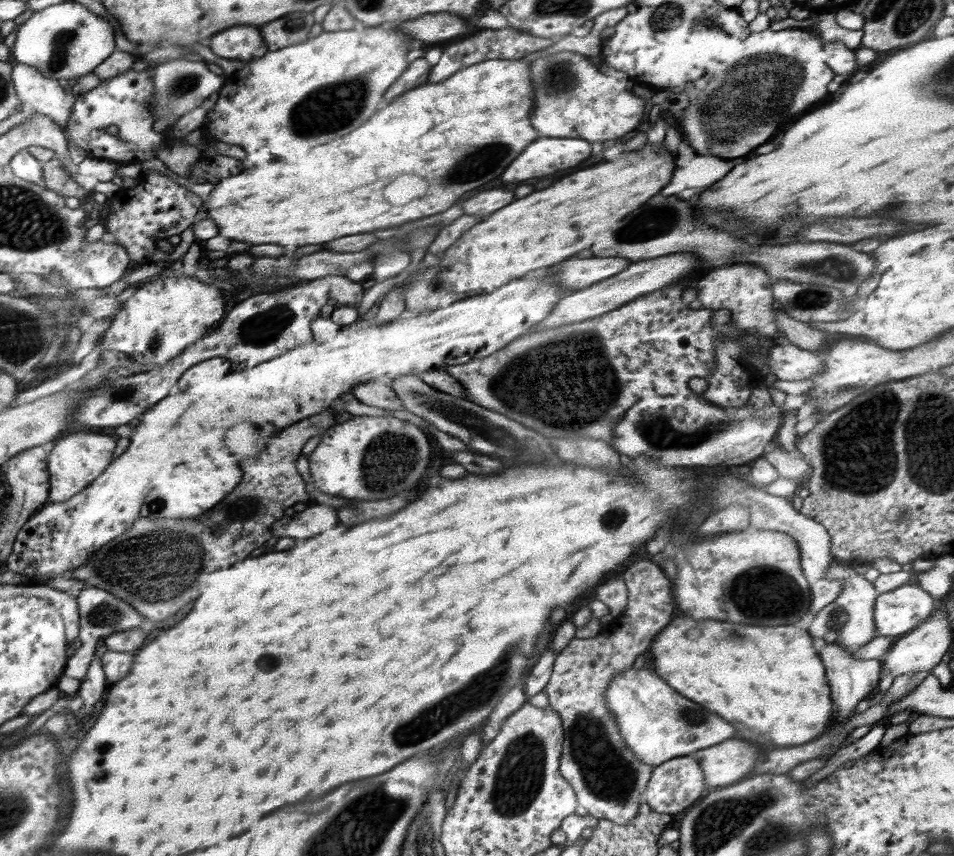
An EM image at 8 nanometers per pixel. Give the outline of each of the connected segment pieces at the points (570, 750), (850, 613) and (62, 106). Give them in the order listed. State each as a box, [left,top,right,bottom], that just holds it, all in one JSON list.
[[543,560,674,825],[808,558,879,653],[12,63,76,128]]

